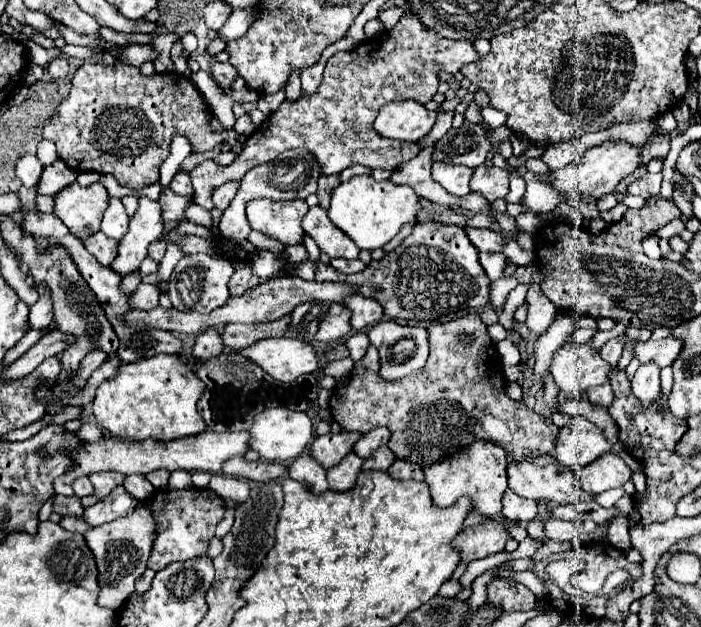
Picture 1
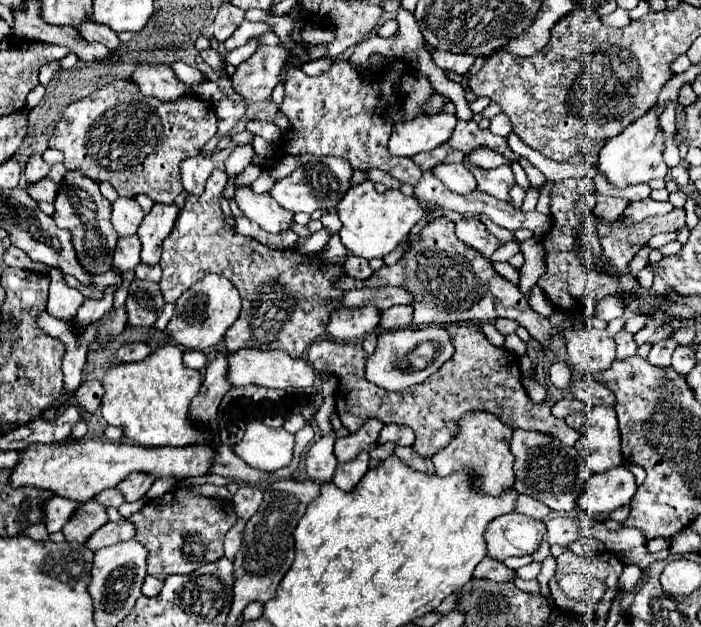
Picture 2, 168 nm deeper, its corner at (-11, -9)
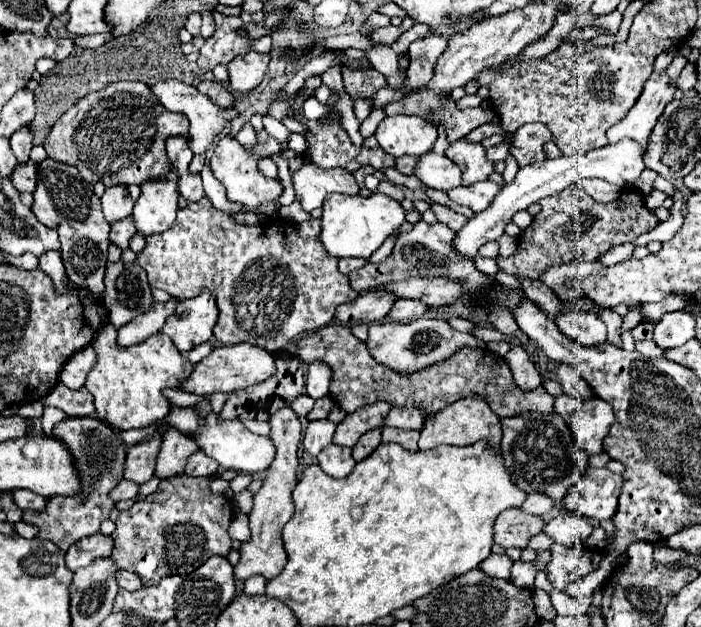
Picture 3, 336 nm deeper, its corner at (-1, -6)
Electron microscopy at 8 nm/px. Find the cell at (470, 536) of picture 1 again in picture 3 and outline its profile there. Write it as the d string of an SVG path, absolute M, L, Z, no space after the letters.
M505 509L497 515L495 527L493 527L493 541L507 547L525 549L533 535L541 533L545 527L545 521L537 515L523 513L521 509Z

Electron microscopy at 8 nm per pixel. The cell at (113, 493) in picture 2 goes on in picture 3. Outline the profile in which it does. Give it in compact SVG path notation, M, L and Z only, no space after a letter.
M123 479L115 489L109 491L109 497L113 499L113 503L119 503L119 501L123 501L123 499L133 499L133 497L137 495L137 491L139 491L139 485L129 483L129 481Z

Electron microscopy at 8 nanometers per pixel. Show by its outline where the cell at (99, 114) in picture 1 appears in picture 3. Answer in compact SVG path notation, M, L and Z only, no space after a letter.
M117 81L109 87L89 93L81 97L69 111L63 113L63 117L51 127L47 133L43 147L49 153L51 159L63 161L69 165L75 165L89 183L105 183L105 187L113 185L143 185L145 181L165 179L171 171L169 157L165 151L165 141L169 137L189 137L189 119L181 113L165 111L157 99L153 99L153 93L145 83L137 81Z

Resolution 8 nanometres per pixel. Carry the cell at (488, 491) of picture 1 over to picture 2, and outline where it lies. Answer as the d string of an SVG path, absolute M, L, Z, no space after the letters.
M467 412L459 420L457 438L451 440L443 450L433 456L435 472L439 476L449 476L461 468L469 468L477 476L477 486L485 494L503 494L505 488L513 486L513 454L509 450L511 428L505 426L491 412Z

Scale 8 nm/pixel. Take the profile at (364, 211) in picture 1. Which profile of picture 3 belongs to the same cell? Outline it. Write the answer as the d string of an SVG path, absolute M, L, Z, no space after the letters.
M333 193L323 203L321 243L329 255L369 259L369 255L377 251L387 241L387 237L399 229L403 221L405 209L401 207L401 203L383 193L371 193L369 197Z

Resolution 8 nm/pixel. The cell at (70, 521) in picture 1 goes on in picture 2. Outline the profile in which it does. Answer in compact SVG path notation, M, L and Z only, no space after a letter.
M95 500L83 502L79 510L69 518L69 522L63 526L63 534L67 542L79 542L85 544L87 538L99 530L103 524L109 522L107 508Z

